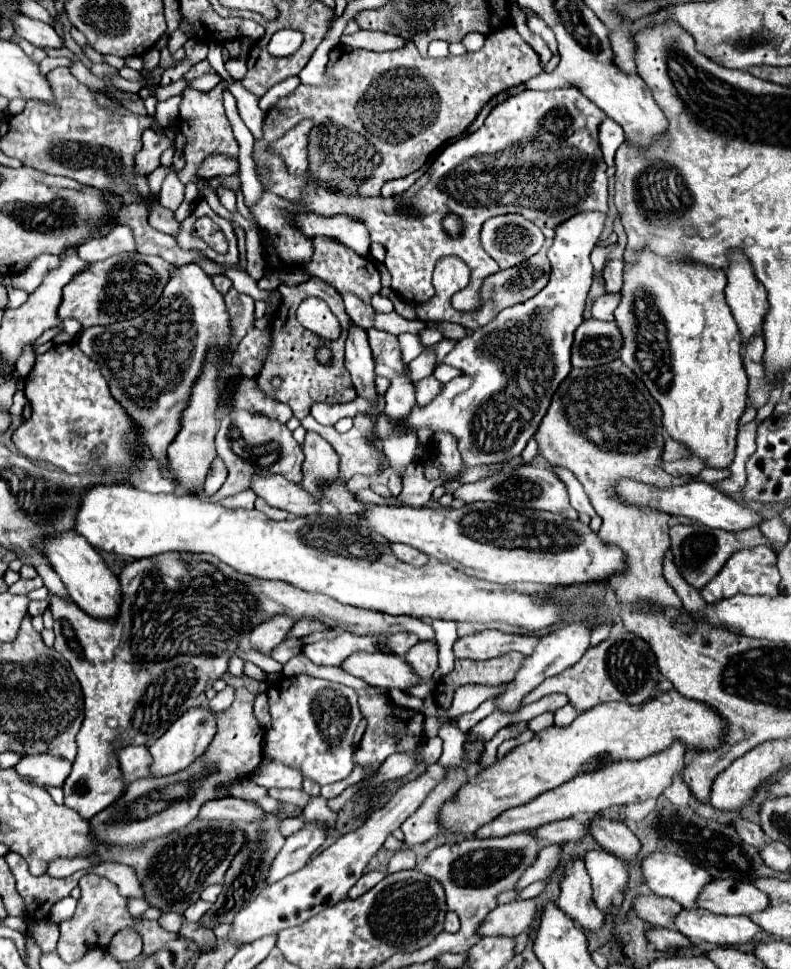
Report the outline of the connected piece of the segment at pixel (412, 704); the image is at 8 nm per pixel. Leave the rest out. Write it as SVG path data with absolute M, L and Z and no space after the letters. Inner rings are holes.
M393 688L389 690L389 696L392 702L401 708L413 709L416 712L420 712L423 706L423 700L415 696L411 696L406 692ZM421 704L421 707L419 707Z

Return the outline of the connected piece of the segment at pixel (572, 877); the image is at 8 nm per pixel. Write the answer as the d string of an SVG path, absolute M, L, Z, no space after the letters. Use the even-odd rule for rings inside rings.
M575 858L565 866L559 888L561 888L561 894L559 894L557 906L561 906L561 910L565 910L583 930L599 930L603 926L603 912L593 904L591 878L589 878L589 874L585 870L585 862L581 858Z

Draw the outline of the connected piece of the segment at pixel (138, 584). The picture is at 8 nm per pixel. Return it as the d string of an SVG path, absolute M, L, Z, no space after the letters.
M161 554L157 558L141 558L123 568L119 582L123 586L123 606L117 624L95 622L77 604L61 602L61 598L51 598L53 618L69 618L71 624L73 620L77 620L81 630L87 632L87 636L79 634L75 640L75 634L71 638L69 632L55 630L53 646L69 662L85 696L85 720L77 734L77 758L63 786L65 806L77 810L83 818L93 818L97 812L105 810L117 798L121 798L125 790L123 772L119 768L119 762L115 760L117 746L151 744L153 738L159 738L163 732L167 732L167 728L177 718L181 718L185 710L203 706L207 702L205 690L211 688L211 684L227 672L229 658L233 656L233 650L237 648L243 634L253 630L257 622L265 622L269 614L289 614L295 620L301 616L319 618L321 622L329 622L329 626L333 626L335 630L349 630L353 634L397 634L405 630L417 634L421 640L435 638L433 628L419 618L389 616L365 608L341 606L325 594L305 594L303 590L297 590L287 582L261 580L241 574L231 566L225 566L211 554Z

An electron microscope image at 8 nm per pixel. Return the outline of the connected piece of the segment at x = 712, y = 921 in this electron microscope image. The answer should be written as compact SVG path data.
M683 908L673 918L673 928L687 938L711 942L717 946L735 946L751 942L761 928L747 916L719 916L701 908Z

